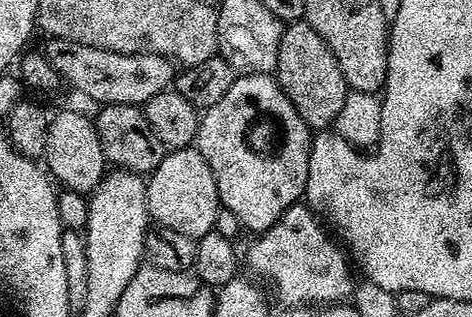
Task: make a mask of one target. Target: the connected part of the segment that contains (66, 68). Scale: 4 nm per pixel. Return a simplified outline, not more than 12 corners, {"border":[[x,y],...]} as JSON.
{"border":[[61,37],[44,58],[97,106],[142,107],[174,81],[169,58]]}

